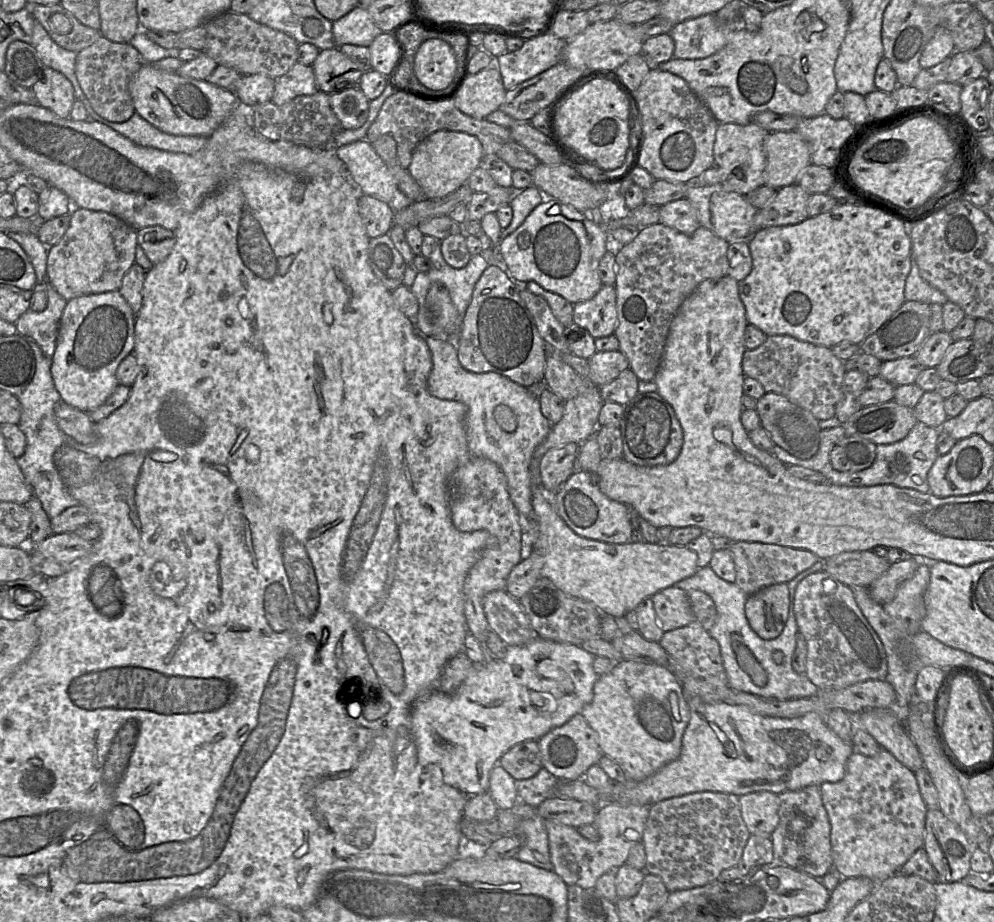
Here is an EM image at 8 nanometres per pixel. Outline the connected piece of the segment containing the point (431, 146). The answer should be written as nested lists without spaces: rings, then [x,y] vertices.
[[[440,130],[417,145],[408,171],[420,186],[425,198],[443,198],[467,182],[472,172],[480,166],[483,157],[483,147],[477,137],[464,132]]]

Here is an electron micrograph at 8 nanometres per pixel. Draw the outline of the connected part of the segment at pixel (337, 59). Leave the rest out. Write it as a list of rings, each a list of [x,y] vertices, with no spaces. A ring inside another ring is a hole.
[[[338,47],[321,50],[311,67],[318,91],[326,94],[341,91],[348,86],[357,86],[359,79],[366,72]]]

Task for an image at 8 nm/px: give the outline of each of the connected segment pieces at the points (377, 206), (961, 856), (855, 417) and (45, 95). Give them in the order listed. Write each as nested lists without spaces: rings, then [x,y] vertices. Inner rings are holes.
[[[363,194],[358,200],[358,207],[370,239],[388,234],[395,213],[387,203]]]
[[[928,809],[925,822],[925,840],[923,846],[928,858],[936,870],[939,883],[952,883],[961,881],[970,872],[970,860],[975,850],[964,832],[951,820],[949,820],[940,809]]]
[[[891,400],[862,407],[841,425],[846,436],[859,436],[879,445],[904,439],[916,423],[913,409]]]
[[[44,67],[41,77],[31,90],[37,105],[49,109],[59,118],[69,118],[75,95],[71,82],[63,74]]]

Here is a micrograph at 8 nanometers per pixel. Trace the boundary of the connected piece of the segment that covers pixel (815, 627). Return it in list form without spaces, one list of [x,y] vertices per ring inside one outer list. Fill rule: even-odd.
[[[826,571],[806,576],[797,585],[794,614],[807,643],[806,676],[818,689],[841,689],[867,680],[885,680],[884,646],[859,609],[850,587]]]

